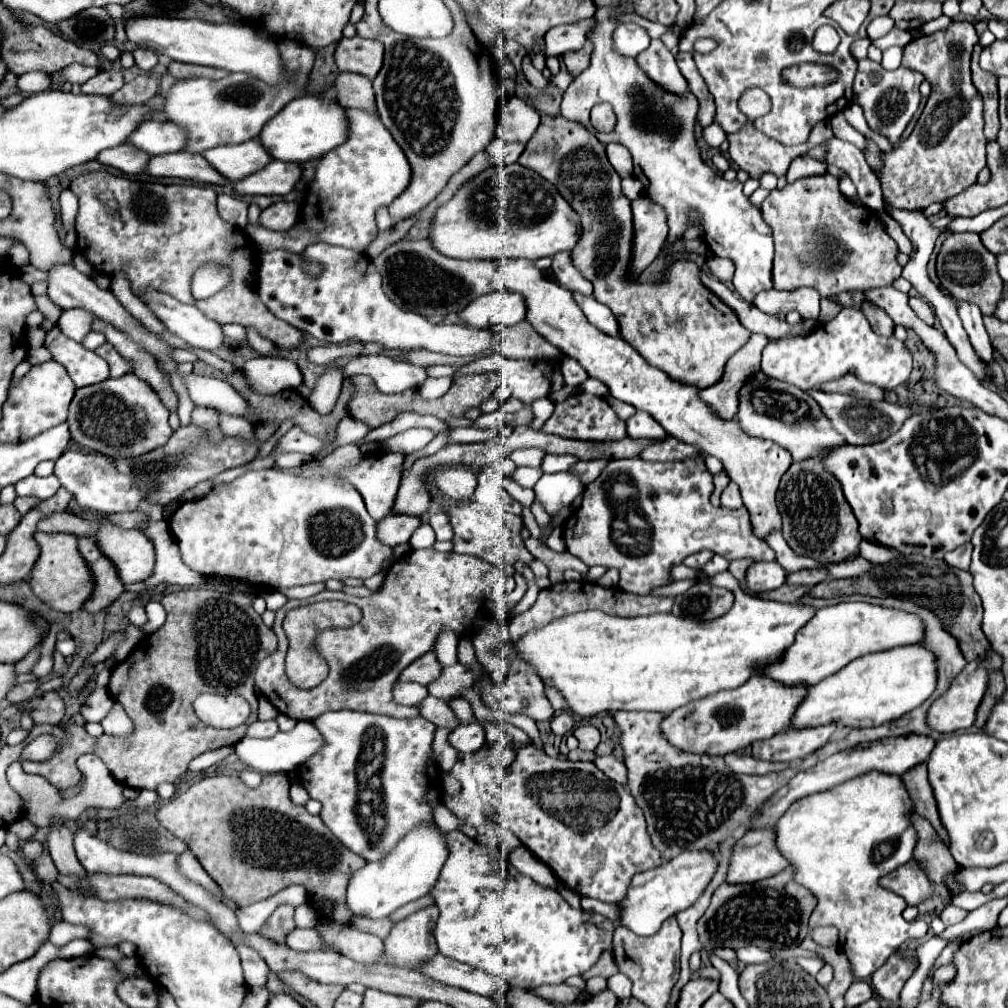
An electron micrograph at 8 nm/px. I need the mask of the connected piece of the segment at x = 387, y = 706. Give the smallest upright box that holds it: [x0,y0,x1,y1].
[256,549,498,721]

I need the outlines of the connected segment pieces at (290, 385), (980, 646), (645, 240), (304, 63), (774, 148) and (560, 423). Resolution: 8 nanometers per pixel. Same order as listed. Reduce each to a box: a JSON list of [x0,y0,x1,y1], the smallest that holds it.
[[242,357,302,393],[808,555,990,661],[632,197,668,277],[164,39,316,153],[728,121,834,179],[540,393,628,441]]

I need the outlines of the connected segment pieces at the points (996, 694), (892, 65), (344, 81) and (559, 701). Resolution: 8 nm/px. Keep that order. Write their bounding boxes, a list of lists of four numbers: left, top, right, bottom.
[[976,671,1004,727],[882,47,902,71],[334,73,378,115],[545,686,568,710]]

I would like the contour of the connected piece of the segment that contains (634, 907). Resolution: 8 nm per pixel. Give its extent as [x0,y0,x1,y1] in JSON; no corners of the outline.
[618,851,716,937]

